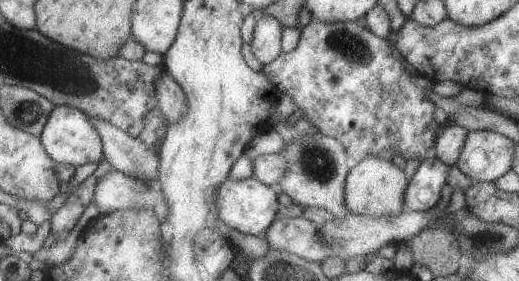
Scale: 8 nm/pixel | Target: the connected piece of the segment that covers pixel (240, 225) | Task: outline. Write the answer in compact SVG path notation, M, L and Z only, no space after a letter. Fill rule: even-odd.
M229 177L227 184L219 188L219 210L221 217L231 229L237 228L245 234L267 236L271 226L277 219L279 212L278 189L274 185L268 185L257 177L249 180L233 180Z

